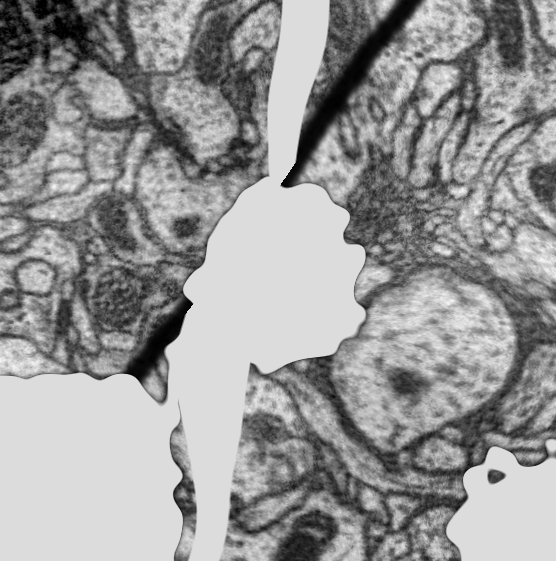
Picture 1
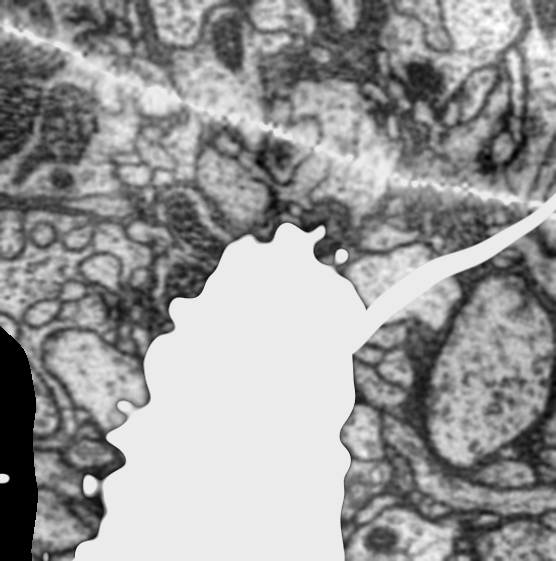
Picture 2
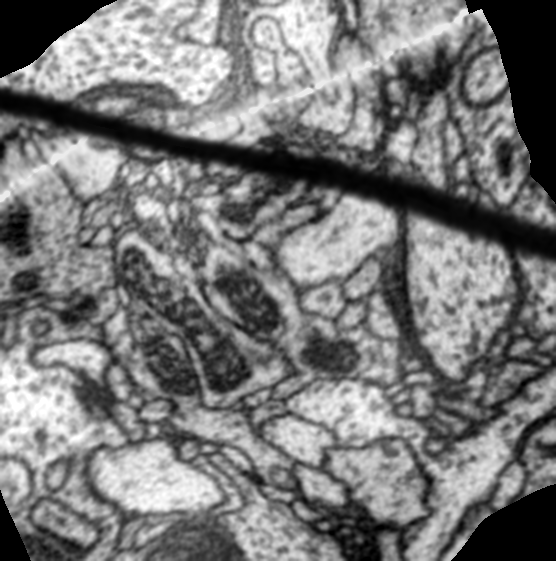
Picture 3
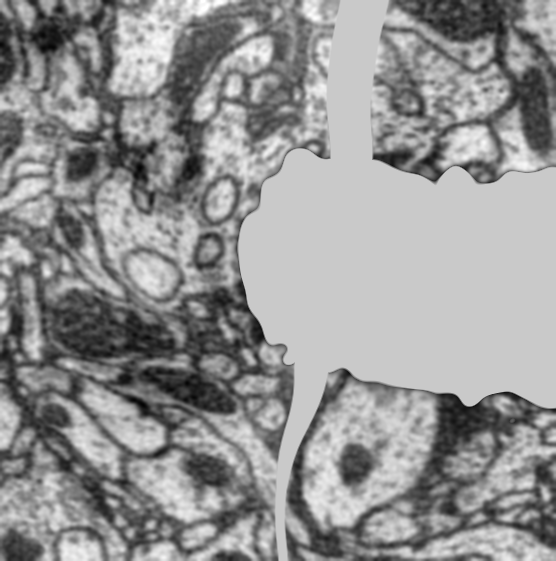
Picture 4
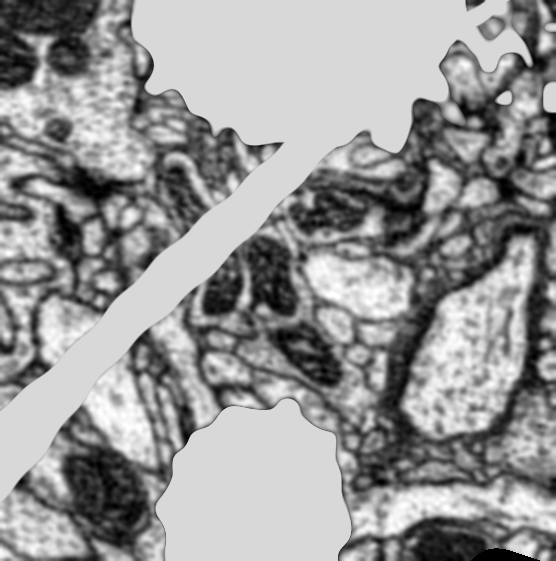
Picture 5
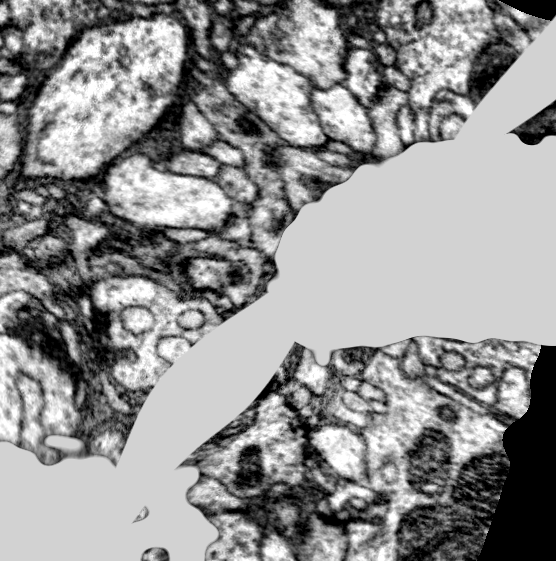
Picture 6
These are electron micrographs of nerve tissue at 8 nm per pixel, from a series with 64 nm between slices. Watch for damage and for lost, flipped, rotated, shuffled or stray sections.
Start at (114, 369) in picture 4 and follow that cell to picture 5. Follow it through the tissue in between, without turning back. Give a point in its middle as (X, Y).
(112, 283)

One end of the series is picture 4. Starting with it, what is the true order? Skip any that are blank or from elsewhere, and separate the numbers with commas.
4, 1, 2, 6, 3, 5

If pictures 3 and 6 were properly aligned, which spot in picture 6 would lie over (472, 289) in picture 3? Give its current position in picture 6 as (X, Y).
(109, 68)

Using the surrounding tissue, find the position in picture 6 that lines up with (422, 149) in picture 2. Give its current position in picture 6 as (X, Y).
(62, 285)

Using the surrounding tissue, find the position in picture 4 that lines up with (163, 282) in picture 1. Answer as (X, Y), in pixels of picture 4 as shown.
(144, 330)

